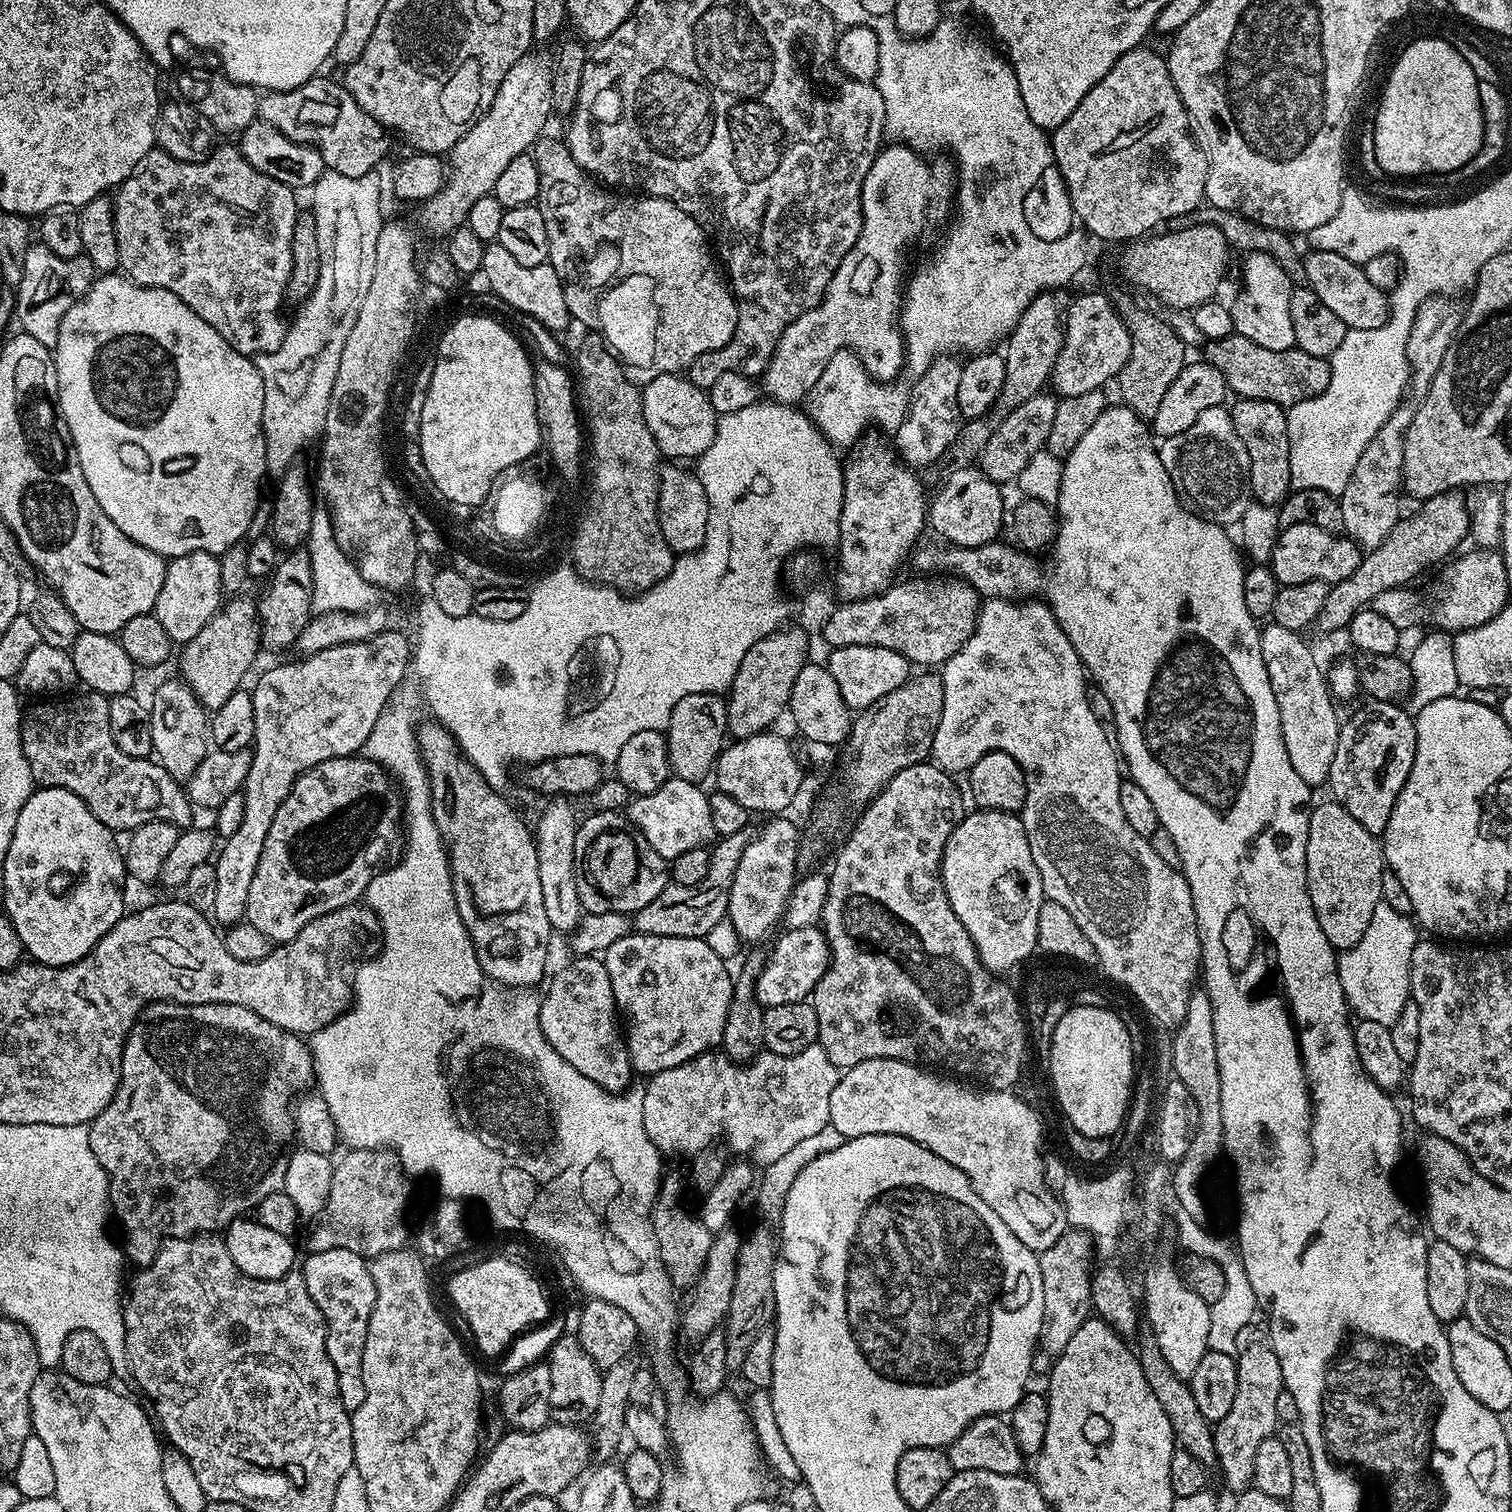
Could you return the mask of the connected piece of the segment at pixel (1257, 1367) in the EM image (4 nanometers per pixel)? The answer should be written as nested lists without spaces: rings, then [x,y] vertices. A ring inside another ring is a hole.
[[[1253,1322],[1242,1326],[1242,1331],[1238,1333],[1238,1346],[1236,1347],[1237,1364],[1237,1394],[1234,1397],[1234,1404],[1230,1407],[1230,1412],[1221,1421],[1214,1424],[1213,1440],[1216,1447],[1216,1465],[1224,1475],[1224,1484],[1232,1491],[1232,1494],[1239,1494],[1248,1491],[1253,1487],[1254,1478],[1254,1454],[1258,1454],[1258,1446],[1267,1436],[1273,1435],[1278,1428],[1276,1411],[1280,1408],[1280,1392],[1285,1391],[1284,1379],[1282,1378],[1282,1366],[1278,1362],[1278,1354],[1272,1349],[1272,1337],[1269,1336],[1267,1327],[1258,1326]]]

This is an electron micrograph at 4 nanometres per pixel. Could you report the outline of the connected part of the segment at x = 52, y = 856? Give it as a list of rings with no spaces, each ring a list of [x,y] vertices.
[[[37,787],[31,798],[22,806],[22,814],[18,814],[18,822],[14,826],[14,834],[8,843],[6,850],[6,862],[2,865],[4,872],[4,908],[3,911],[14,922],[14,930],[18,930],[18,938],[22,938],[22,946],[25,953],[35,963],[49,964],[55,968],[61,968],[64,964],[73,964],[81,960],[92,947],[109,932],[115,924],[120,921],[121,916],[125,915],[124,908],[124,880],[126,881],[126,856],[116,845],[117,837],[112,829],[108,828],[86,806],[82,798],[78,798],[70,790],[65,788],[41,788]]]

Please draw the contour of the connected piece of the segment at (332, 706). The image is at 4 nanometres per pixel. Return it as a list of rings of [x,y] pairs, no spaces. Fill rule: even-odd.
[[[389,630],[379,632],[377,636],[362,642],[330,646],[326,650],[315,652],[313,656],[299,658],[300,660],[294,661],[293,664],[276,664],[269,672],[264,672],[257,678],[256,688],[251,689],[256,738],[250,748],[250,774],[246,774],[242,789],[246,798],[246,811],[242,826],[238,826],[237,832],[227,836],[221,843],[224,844],[221,848],[219,845],[218,855],[214,860],[218,887],[210,916],[217,925],[231,926],[245,919],[250,898],[250,882],[254,882],[254,870],[258,870],[258,858],[262,854],[262,846],[266,846],[270,822],[274,822],[278,806],[286,802],[286,794],[290,794],[296,779],[306,770],[330,758],[351,756],[363,749],[366,738],[370,738],[370,730],[374,730],[374,722],[378,722],[392,692],[405,682],[409,675],[413,649],[413,645],[408,645],[408,640],[402,633]]]

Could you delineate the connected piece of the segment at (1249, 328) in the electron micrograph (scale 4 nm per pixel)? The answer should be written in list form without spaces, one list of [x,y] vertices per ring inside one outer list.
[[[1249,252],[1244,260],[1244,285],[1231,305],[1232,327],[1235,335],[1250,338],[1266,350],[1290,350],[1296,347],[1294,322],[1290,322],[1290,294],[1294,287],[1292,280],[1282,266],[1270,254]]]

